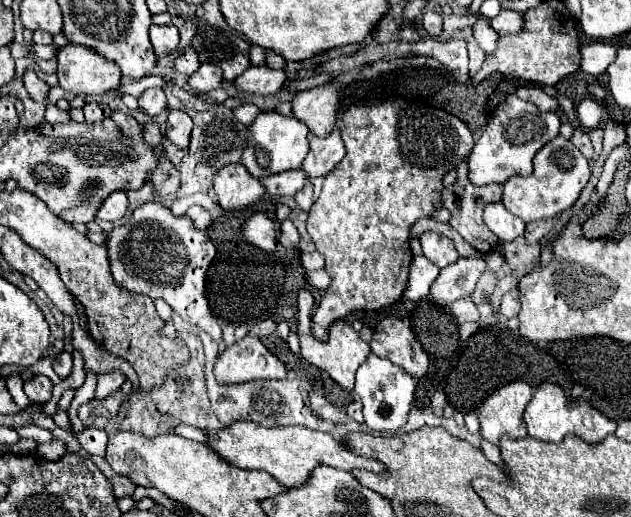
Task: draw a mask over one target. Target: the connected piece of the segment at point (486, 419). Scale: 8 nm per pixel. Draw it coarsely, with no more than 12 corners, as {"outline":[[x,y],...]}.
{"outline":[[522,380],[492,392],[478,410],[482,438],[500,446],[528,432],[532,388]]}

